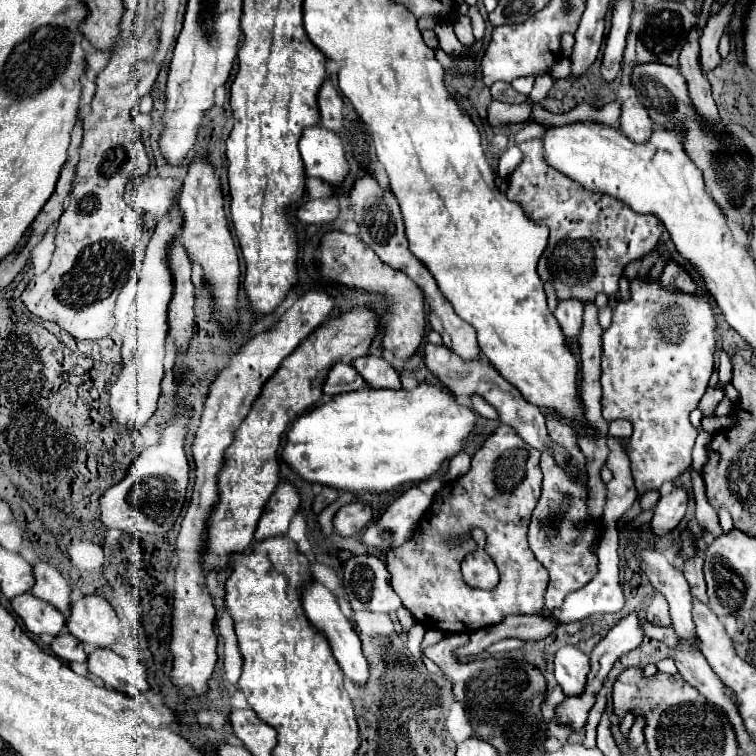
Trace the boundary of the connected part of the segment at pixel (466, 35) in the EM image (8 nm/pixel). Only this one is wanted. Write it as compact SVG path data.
M459 15L457 21L453 23L453 29L455 29L455 35L457 39L465 45L465 47L471 47L475 43L475 37L471 33L471 21L467 15Z

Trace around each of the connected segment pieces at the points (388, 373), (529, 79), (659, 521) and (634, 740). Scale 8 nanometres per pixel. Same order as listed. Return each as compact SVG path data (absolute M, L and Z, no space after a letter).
M365 355L353 361L359 375L365 379L369 387L375 389L401 389L399 373L393 369L391 363L387 363L383 357L377 355Z
M533 75L523 76L515 79L511 85L513 85L515 91L519 91L519 93L523 93L523 95L529 95L531 89L533 89L534 81L535 77Z
M675 487L671 493L661 495L661 499L655 507L653 521L651 521L653 533L655 535L665 535L671 529L675 529L685 515L687 501L689 501L689 495L683 487Z
M639 717L639 719L633 723L631 731L629 731L629 743L631 743L633 747L643 745L643 741L645 741L645 737L643 737L643 727L645 727L645 717Z

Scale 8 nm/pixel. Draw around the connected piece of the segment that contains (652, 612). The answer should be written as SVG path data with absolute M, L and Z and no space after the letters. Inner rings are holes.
M655 593L645 609L645 619L653 625L661 625L661 627L669 627L671 625L671 617L669 617L669 605L667 599L661 593Z

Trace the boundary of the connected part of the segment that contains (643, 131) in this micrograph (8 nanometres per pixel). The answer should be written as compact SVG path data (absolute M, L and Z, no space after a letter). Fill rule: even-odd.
M637 99L623 101L623 113L621 113L621 129L623 133L635 141L645 143L649 141L653 133L653 123L645 111L645 107Z

